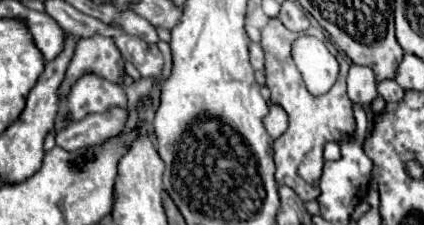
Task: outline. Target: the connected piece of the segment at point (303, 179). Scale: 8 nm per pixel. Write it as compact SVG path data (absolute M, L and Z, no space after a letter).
M272 18L266 28L262 30L262 50L266 54L266 86L272 92L270 102L284 108L288 114L288 130L274 142L274 162L276 162L276 182L290 186L304 202L316 200L318 190L318 178L322 174L322 150L326 142L338 140L342 134L352 134L356 128L354 116L352 116L352 102L346 94L346 72L350 66L350 60L342 50L338 50L334 44L330 44L334 56L340 62L340 76L336 84L330 88L328 94L314 96L306 90L302 76L292 60L290 44L300 34L288 30L278 18Z

